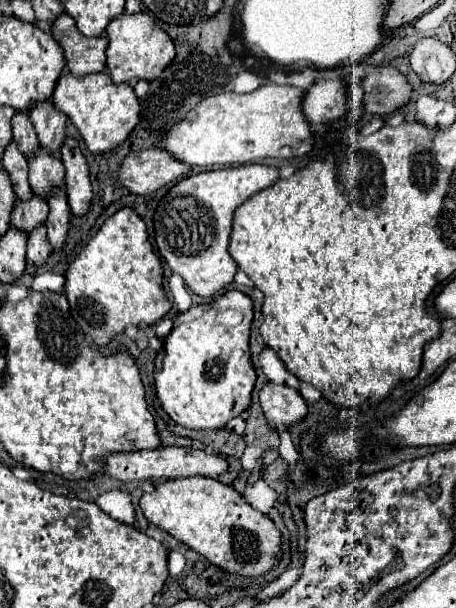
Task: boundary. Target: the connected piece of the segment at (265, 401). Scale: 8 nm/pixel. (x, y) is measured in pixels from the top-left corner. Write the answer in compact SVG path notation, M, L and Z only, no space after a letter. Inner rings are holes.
M271 382L265 384L259 394L259 400L265 412L267 426L271 430L277 430L279 426L287 430L293 424L305 420L307 416L307 402L297 390L289 388L287 384L281 384L281 386Z

